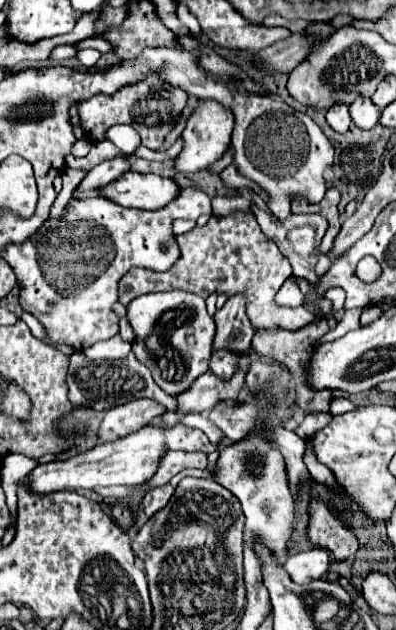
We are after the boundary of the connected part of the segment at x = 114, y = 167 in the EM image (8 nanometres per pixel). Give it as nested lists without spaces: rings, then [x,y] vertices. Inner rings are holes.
[[[117,157],[117,159],[113,159],[113,161],[103,161],[103,163],[99,163],[97,167],[93,167],[93,169],[83,177],[83,181],[77,185],[77,189],[73,191],[73,199],[77,199],[77,195],[81,195],[81,193],[85,193],[85,191],[105,187],[105,185],[111,183],[113,179],[121,177],[127,169],[129,169],[127,157]]]

